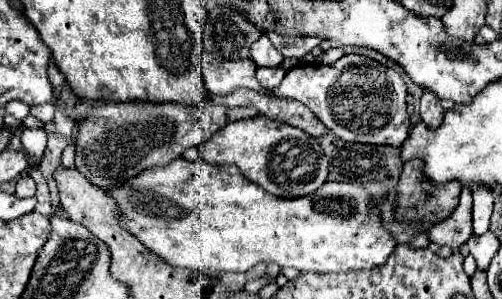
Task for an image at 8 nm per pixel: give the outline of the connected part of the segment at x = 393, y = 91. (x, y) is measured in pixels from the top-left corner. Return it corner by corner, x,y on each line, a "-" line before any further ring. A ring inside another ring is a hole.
347,54
335,64
299,64
291,68
275,96
293,98
305,104
329,132
345,142
399,148
409,136
411,120
405,110
407,84
389,66
361,54

